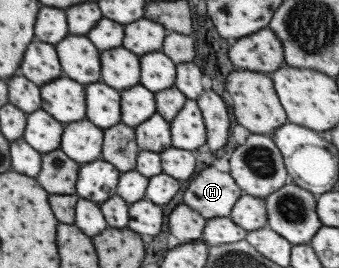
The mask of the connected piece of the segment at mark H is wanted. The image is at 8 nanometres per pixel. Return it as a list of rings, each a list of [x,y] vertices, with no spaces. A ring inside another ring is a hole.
[[[206,167],[191,179],[181,201],[208,220],[212,217],[228,217],[241,193],[229,172]]]

